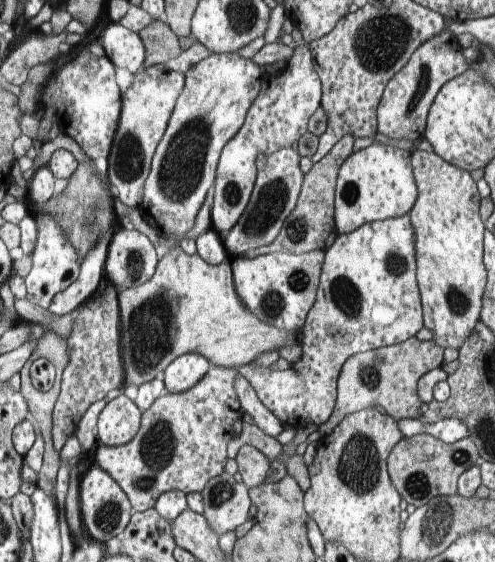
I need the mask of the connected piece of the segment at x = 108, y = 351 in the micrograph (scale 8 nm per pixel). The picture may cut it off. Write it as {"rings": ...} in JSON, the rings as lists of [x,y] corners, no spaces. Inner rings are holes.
{"rings":[[[114,284],[93,297],[89,303],[79,306],[71,314],[74,326],[68,336],[70,361],[64,369],[61,393],[57,397],[52,413],[52,439],[56,451],[64,447],[70,435],[75,435],[82,416],[98,400],[103,400],[110,391],[125,385],[125,362],[122,361],[121,311]]]}

